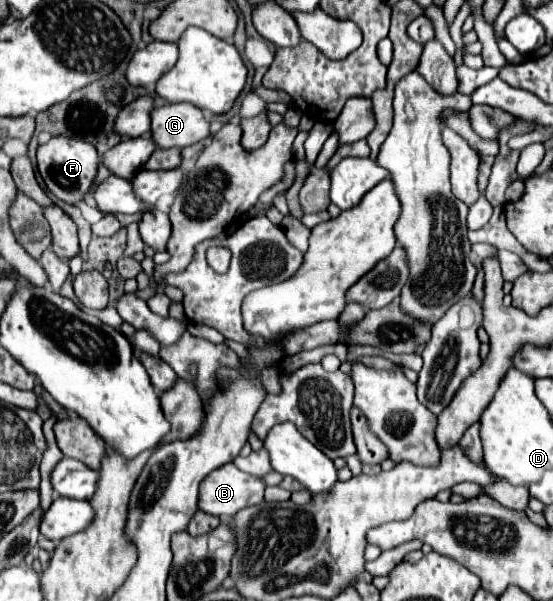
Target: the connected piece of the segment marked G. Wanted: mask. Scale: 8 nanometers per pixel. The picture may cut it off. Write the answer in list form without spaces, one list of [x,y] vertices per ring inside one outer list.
[[[160,104],[152,110],[152,140],[158,148],[184,148],[210,136],[210,120],[192,104]]]

